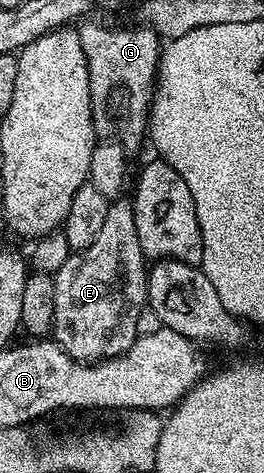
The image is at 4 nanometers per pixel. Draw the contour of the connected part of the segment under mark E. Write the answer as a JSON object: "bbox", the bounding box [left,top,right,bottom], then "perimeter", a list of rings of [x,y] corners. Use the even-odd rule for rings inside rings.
{"bbox":[52,199,148,362],"perimeter":[[[115,199],[108,206],[108,214],[104,218],[104,223],[100,229],[100,234],[96,237],[96,242],[92,242],[92,246],[75,251],[64,262],[64,266],[60,266],[58,272],[53,273],[54,285],[56,286],[56,318],[54,319],[54,330],[52,339],[54,343],[60,345],[64,351],[71,356],[73,360],[81,360],[83,362],[97,362],[99,360],[111,360],[114,356],[124,354],[133,346],[139,334],[136,330],[136,320],[140,317],[142,308],[147,307],[146,299],[146,277],[148,275],[148,261],[140,250],[140,238],[136,234],[136,218],[134,217],[134,205],[129,199]]]}

